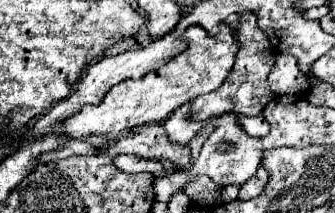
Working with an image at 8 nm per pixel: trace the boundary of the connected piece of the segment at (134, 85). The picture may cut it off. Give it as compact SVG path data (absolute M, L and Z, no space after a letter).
M191 26L185 32L185 40L187 48L179 56L175 56L175 60L169 60L163 68L149 72L139 80L125 80L113 86L99 106L81 108L81 112L63 120L63 124L55 124L53 130L59 136L67 138L121 134L123 130L165 120L181 104L217 90L225 82L239 50L239 42L235 40L233 30L229 26L223 26L217 36L207 36L207 32L203 32L201 28Z

